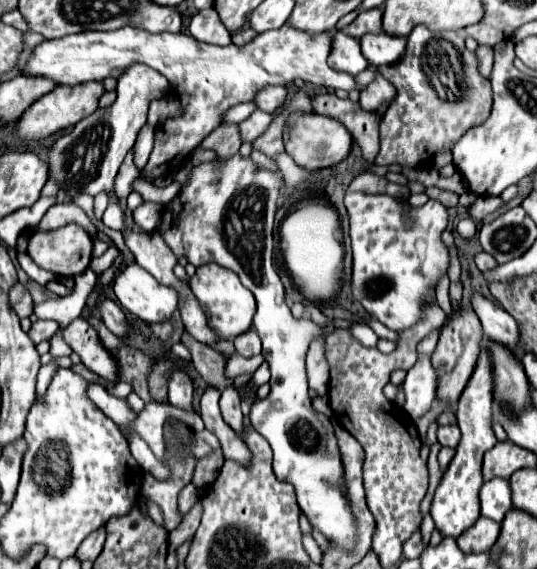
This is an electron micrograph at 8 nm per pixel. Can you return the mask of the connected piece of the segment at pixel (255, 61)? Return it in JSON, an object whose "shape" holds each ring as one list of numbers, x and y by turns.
{"shape":[[284,24,278,30,268,30,258,34,250,44,246,46,212,46,212,44,202,44,196,38,188,36,188,34,170,34,170,32,162,32,162,34,148,34,146,30,140,30,136,26,122,26,120,30,110,30,110,32,80,32,80,34,72,34,72,36,64,36,64,38,54,38,54,40,46,40,42,44,38,44,32,52,32,56,28,58,26,66,22,68,22,74,28,74,32,78,48,78,52,80,56,86,76,86,76,84,84,84,90,80,104,80,104,78,118,78,128,66,132,66,134,62,144,62,148,66,152,66,154,70,158,70,162,76,168,78,172,90,176,92,176,96,182,100,184,106,184,114,170,118,162,124,162,128,156,128,156,140,154,140,154,150,150,154,148,164,142,168,140,176,148,178,148,182,154,182,160,176,172,174,176,166,180,166,186,156,220,124,220,116,230,108,236,106,240,102,252,102,254,96,266,86,266,84,274,84,274,86,286,86,288,82,294,82,296,78,310,82,314,86,324,86,324,88,332,88,332,90,356,90,356,82,352,76,348,74,340,74,334,72,327,63,328,55,331,50,332,32,324,32,324,34,304,34,304,30,296,30,288,24]]}

